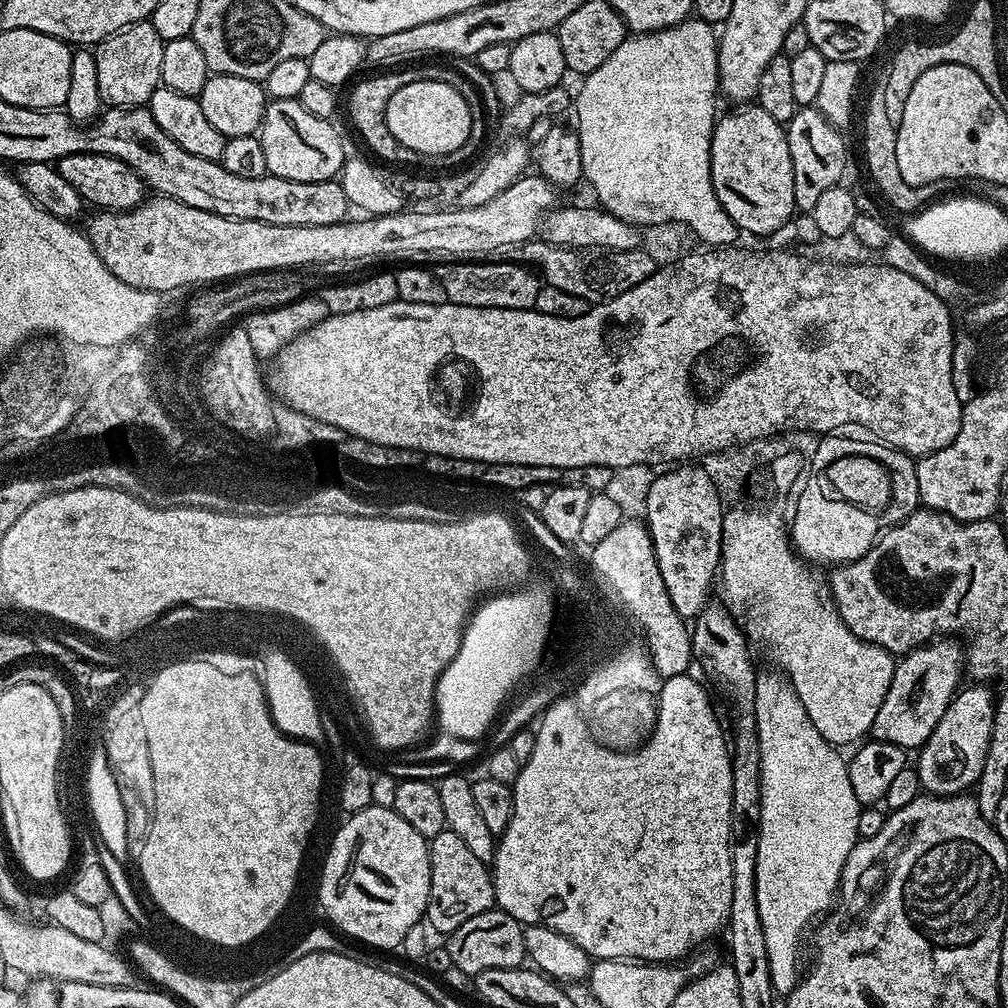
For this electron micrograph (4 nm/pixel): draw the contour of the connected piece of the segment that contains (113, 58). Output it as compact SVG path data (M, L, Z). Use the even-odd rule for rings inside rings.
M151 19L126 26L107 40L100 41L95 53L101 101L114 108L138 108L147 105L154 90L162 84L160 75L165 43L158 30L154 30Z

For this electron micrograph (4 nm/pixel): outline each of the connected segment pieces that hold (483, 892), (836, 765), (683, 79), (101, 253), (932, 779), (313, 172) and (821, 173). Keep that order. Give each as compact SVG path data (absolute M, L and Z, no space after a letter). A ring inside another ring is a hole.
M447 830L431 837L430 854L430 898L426 917L435 929L445 934L452 933L475 915L490 911L496 903L492 873L489 865L474 858L462 838Z
M761 671L757 675L754 698L762 786L756 893L758 918L762 918L762 934L769 954L772 989L776 994L787 994L800 982L800 939L808 923L823 917L840 891L844 863L858 839L858 814L862 805L854 794L854 786L850 786L845 757L840 757L834 745L814 730L814 722L810 722L810 714L806 714L806 706L802 706L787 676L776 672Z
M689 18L683 20L681 24L675 24L669 28L663 28L657 32L642 32L629 35L598 66L598 70L589 72L583 77L580 93L577 91L574 96L574 113L576 121L574 127L580 133L582 142L582 170L586 184L592 187L592 192L597 196L599 207L605 212L622 218L628 224L637 226L649 226L658 223L682 223L693 237L700 239L704 246L732 246L737 243L738 229L736 223L722 210L722 202L718 202L718 194L714 194L712 185L712 167L710 158L712 157L712 129L716 126L718 111L716 112L716 100L718 101L718 89L720 86L720 75L718 74L718 54L716 46L718 43L718 32L713 25L706 23L699 18Z
M525 174L514 181L502 194L490 202L473 208L444 208L441 212L408 212L401 210L389 216L345 219L330 226L278 226L253 220L235 220L206 210L194 210L186 202L178 202L169 196L157 195L145 199L144 203L129 212L97 211L97 216L89 215L86 235L94 246L98 258L126 286L134 286L143 292L176 292L187 284L212 286L217 282L229 282L237 277L254 272L275 272L281 269L303 269L304 264L340 264L343 260L372 260L375 256L403 257L410 250L439 250L453 253L459 258L484 258L498 246L525 244L541 231L544 217L557 207L557 189L545 176Z
M976 682L971 685L973 688L967 688L967 686L961 687L957 691L956 695L952 697L950 706L946 706L946 714L942 714L942 718L938 722L938 726L934 726L934 734L930 734L930 738L924 743L924 747L919 749L918 755L920 756L914 761L914 767L916 773L920 775L920 786L925 793L931 794L933 796L959 796L961 794L967 793L969 789L975 785L976 781L979 780L982 770L984 769L984 759L988 753L988 743L990 742L990 734L992 733L992 719L994 718L994 710L996 709L996 698L993 689L988 689L991 687L985 686L983 683Z
M269 99L258 133L269 173L294 182L322 182L339 177L346 153L340 132L334 125L332 120L314 118L314 114L302 110L299 99Z
M804 106L796 111L794 118L786 125L788 145L790 146L790 162L794 170L794 202L801 213L811 214L824 191L837 187L848 168L848 148L840 137L841 129L830 123L815 106Z

